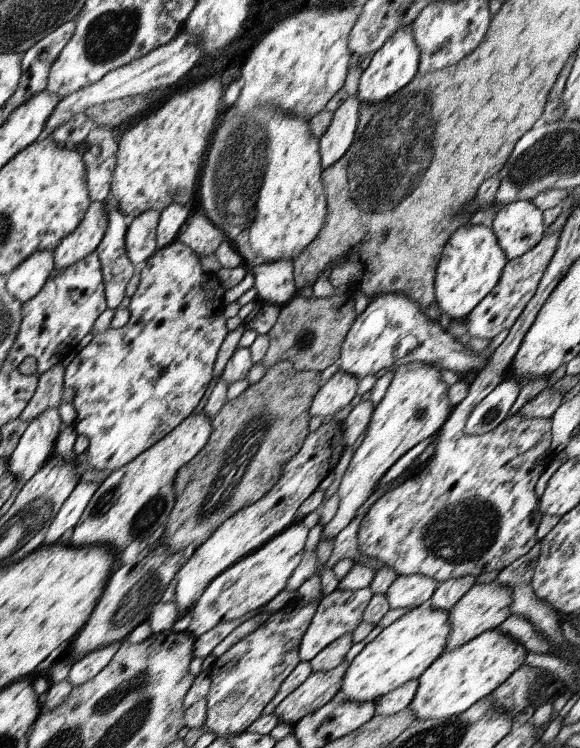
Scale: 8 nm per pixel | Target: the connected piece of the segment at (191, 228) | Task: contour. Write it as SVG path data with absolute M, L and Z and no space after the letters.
M194 213L188 217L177 240L189 246L198 256L214 255L225 239L224 233L204 214Z

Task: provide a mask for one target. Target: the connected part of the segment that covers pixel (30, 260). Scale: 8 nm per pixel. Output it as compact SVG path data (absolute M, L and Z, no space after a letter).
M34 251L7 275L7 291L14 298L26 302L40 292L54 270L53 251Z

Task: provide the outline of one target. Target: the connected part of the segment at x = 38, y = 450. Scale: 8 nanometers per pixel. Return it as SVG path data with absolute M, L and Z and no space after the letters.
M48 407L29 422L9 458L9 471L19 483L12 496L3 504L4 509L12 506L22 486L55 454L55 440L60 433L61 423L61 416L56 407Z

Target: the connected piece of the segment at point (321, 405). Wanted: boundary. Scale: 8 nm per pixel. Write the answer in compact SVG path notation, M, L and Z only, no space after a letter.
M337 371L324 386L318 389L309 410L310 416L332 416L352 402L356 396L357 379L353 374Z

